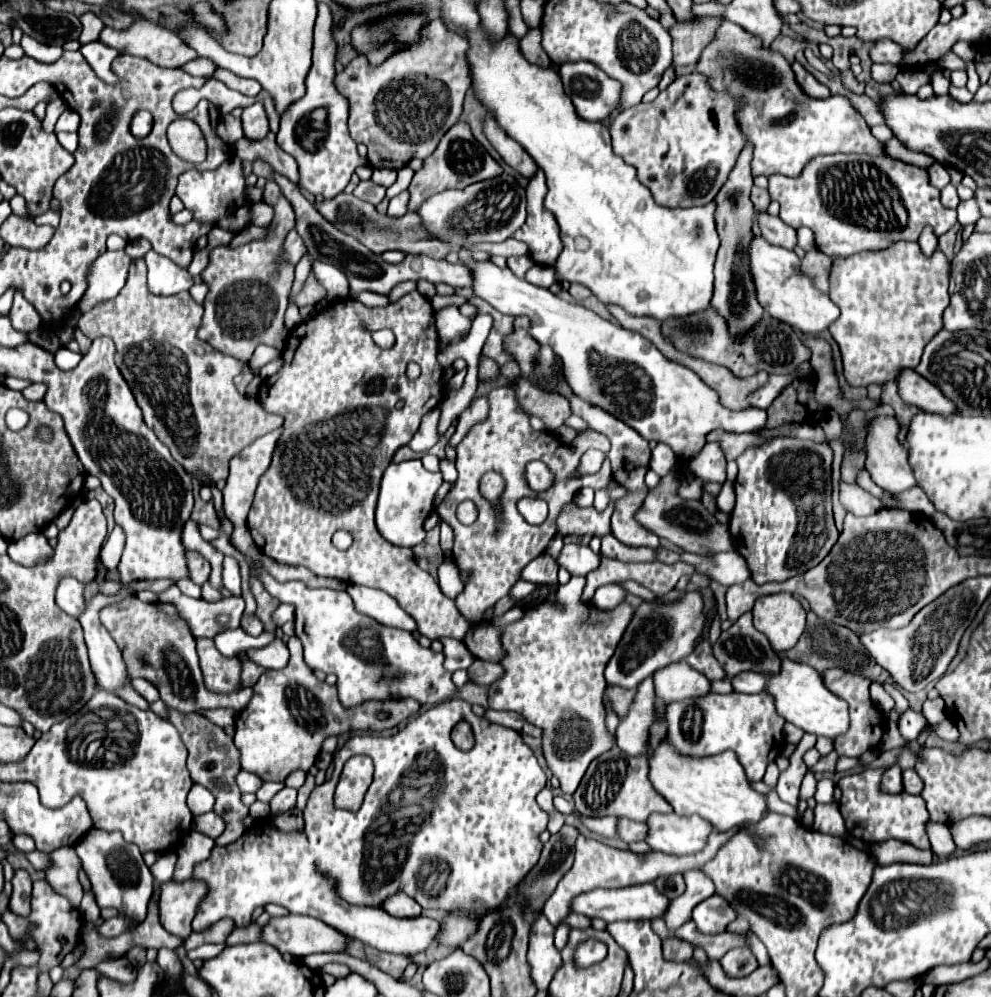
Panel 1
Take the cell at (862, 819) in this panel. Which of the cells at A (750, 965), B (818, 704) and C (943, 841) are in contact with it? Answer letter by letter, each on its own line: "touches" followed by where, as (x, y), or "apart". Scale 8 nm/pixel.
A: apart
B: apart
C: touches (927, 834)

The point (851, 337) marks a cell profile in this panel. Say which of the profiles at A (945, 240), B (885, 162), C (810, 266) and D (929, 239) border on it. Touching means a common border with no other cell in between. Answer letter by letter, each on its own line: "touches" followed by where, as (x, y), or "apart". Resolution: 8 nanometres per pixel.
A: touches (945, 254)
B: touches (874, 249)
C: touches (828, 275)
D: touches (923, 252)

